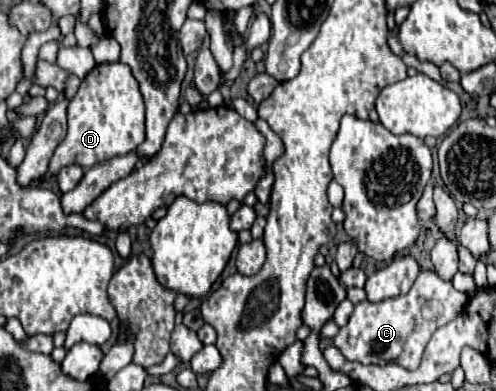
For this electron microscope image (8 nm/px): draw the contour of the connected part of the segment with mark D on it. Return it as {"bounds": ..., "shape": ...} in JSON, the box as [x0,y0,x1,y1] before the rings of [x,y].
{"bounds":[38,63,144,183],"shape":[[[124,63],[96,65],[82,79],[74,99],[70,99],[66,117],[68,117],[66,137],[54,149],[48,171],[38,179],[38,183],[46,183],[62,167],[74,163],[82,167],[92,167],[112,157],[126,155],[144,141],[144,99],[136,79],[132,77],[132,71]]]}

